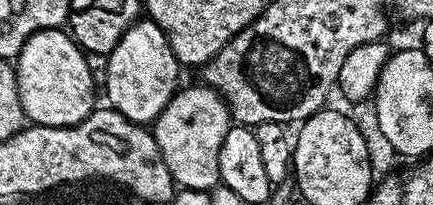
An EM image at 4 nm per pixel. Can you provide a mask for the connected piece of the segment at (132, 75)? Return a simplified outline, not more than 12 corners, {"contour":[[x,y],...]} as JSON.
{"contour":[[137,20],[108,55],[107,105],[151,124],[182,67]]}

